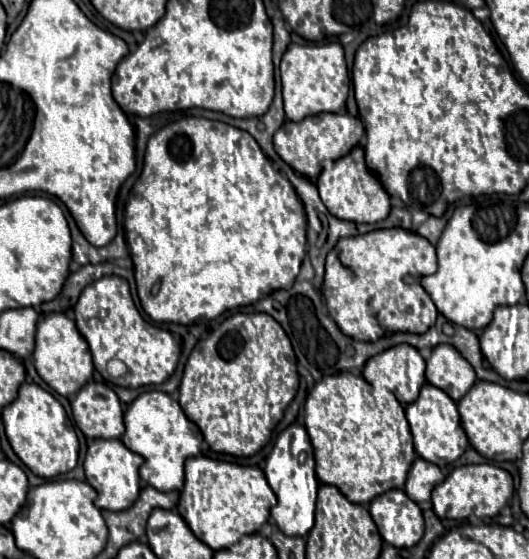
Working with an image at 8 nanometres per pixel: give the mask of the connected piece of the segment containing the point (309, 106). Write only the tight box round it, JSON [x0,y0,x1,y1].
[281,43,349,121]

